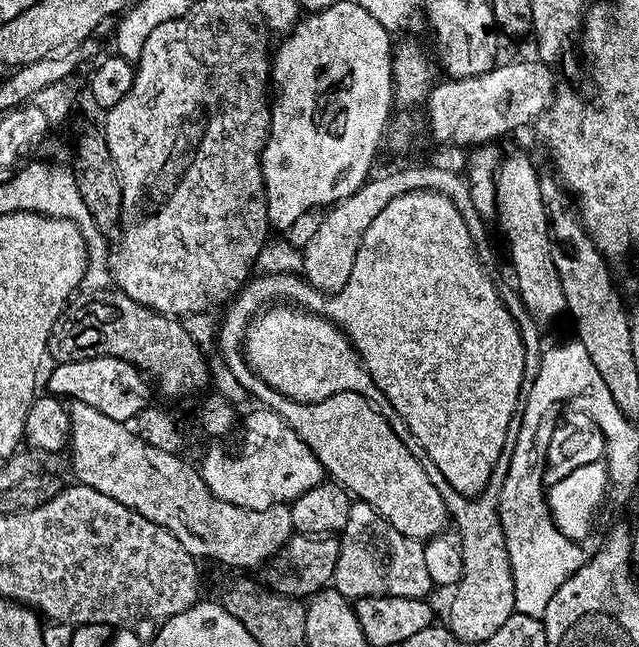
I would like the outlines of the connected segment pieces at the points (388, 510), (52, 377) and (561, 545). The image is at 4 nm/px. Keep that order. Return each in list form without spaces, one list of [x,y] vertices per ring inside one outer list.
[[[374,390],[369,392],[365,397],[360,392],[334,394],[320,404],[297,404],[281,399],[278,411],[300,435],[302,442],[310,446],[325,473],[335,483],[356,500],[365,500],[403,536],[427,542],[433,536],[441,535],[444,527],[449,527],[445,493],[436,489],[437,481],[428,477],[429,469],[420,465],[421,457],[400,441],[398,433],[392,432],[382,413],[372,409],[380,402],[380,396]]]
[[[99,356],[89,360],[75,360],[65,364],[56,364],[48,376],[47,391],[53,396],[65,397],[70,394],[72,400],[87,400],[90,406],[103,408],[108,416],[132,418],[142,411],[148,396],[148,384],[143,372],[113,356]]]
[[[528,416],[528,424],[520,424],[519,432],[524,432],[524,436],[518,434],[515,439],[520,443],[520,452],[510,452],[506,478],[500,488],[498,526],[504,531],[504,545],[512,567],[516,611],[540,618],[558,586],[580,569],[586,552],[579,543],[565,539],[553,524],[544,482],[536,482],[536,460],[540,460],[540,448],[546,447],[544,440],[532,440],[532,432],[548,432],[548,428],[540,428],[540,416]]]

